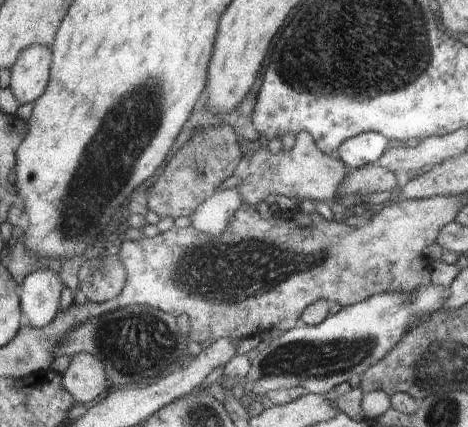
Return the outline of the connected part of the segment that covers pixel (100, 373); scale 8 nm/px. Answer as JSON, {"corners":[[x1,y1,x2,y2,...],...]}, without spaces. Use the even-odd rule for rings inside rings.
{"corners":[[75,353,65,373,62,383,67,392,75,397,80,404,87,404,101,396,107,386,106,370,103,363,91,353]]}

